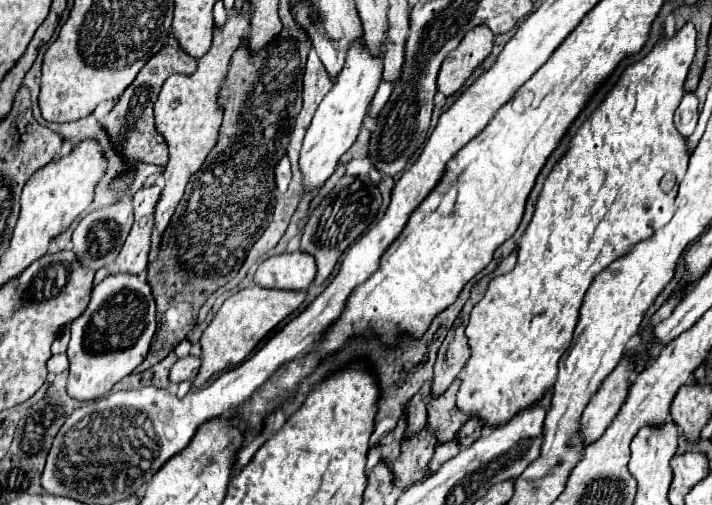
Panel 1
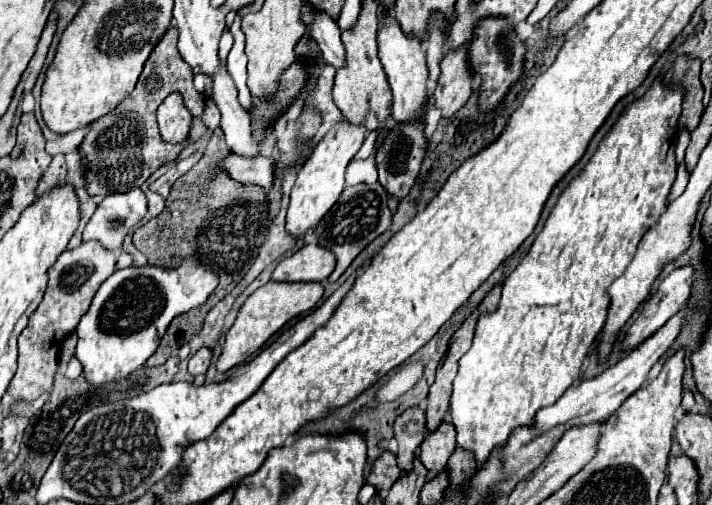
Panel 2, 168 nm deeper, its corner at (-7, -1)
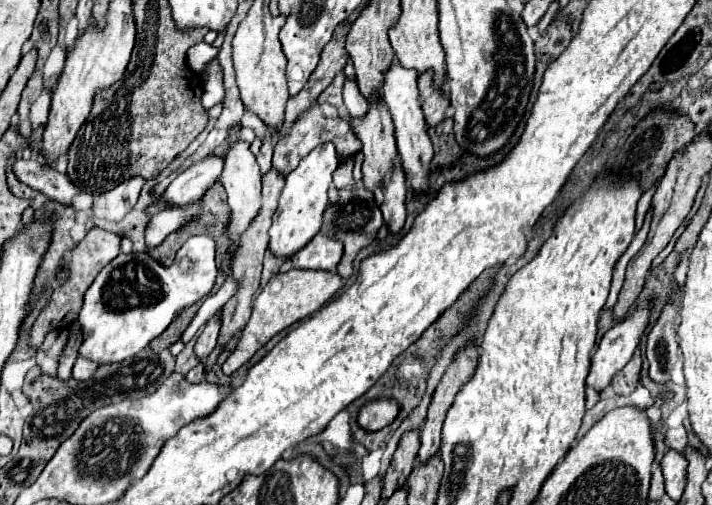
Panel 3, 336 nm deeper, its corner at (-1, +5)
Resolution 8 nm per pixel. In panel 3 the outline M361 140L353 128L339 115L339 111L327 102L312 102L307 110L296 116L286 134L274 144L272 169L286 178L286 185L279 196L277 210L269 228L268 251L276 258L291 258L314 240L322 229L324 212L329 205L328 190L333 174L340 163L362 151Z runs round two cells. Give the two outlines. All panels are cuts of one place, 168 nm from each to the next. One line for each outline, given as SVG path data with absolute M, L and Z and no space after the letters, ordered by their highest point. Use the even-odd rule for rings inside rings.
M312 102L312 105L308 106L307 110L303 110L303 113L296 116L291 128L286 131L286 134L282 134L277 143L274 144L272 169L276 174L283 175L286 178L291 171L297 168L300 161L309 152L313 151L318 145L325 143L331 143L335 146L339 164L345 163L347 159L357 155L357 153L362 151L363 147L361 140L355 136L351 125L348 121L344 121L335 106L327 102Z
M325 143L309 152L294 171L286 177L286 185L279 196L277 210L269 228L268 251L276 258L291 258L314 240L322 229L324 212L329 205L328 190L332 186L333 174L339 165L335 146Z

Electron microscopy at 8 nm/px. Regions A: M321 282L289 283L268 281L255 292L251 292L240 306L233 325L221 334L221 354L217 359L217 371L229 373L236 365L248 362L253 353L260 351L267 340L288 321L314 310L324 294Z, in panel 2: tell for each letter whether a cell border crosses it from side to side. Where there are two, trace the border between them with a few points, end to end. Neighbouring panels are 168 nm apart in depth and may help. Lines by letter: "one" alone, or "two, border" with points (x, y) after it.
A: one

